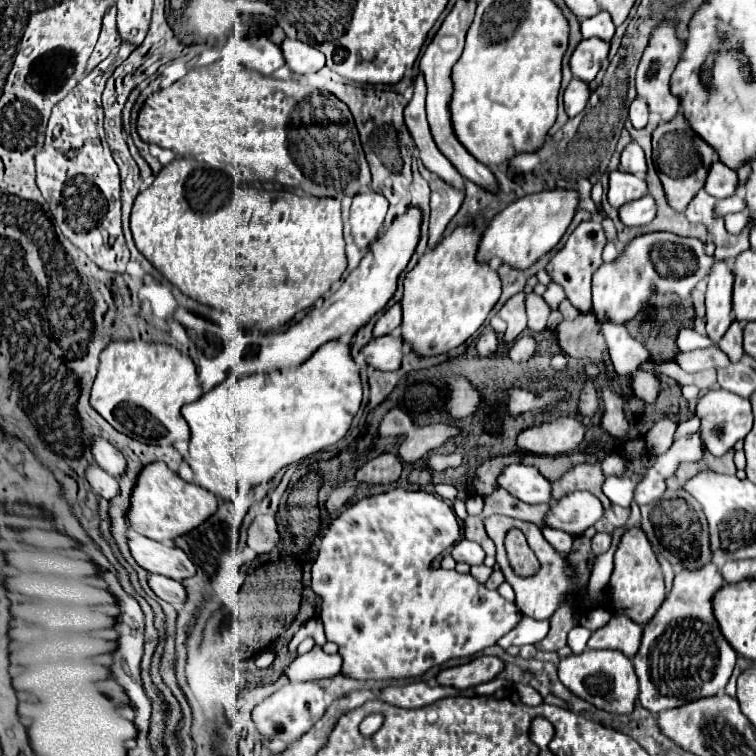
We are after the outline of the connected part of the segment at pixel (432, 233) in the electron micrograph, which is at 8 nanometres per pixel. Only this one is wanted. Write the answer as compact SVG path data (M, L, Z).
M435 180L431 186L431 220L429 220L429 246L435 246L451 218L457 214L461 202L463 202L463 192L455 192L449 184L443 180Z

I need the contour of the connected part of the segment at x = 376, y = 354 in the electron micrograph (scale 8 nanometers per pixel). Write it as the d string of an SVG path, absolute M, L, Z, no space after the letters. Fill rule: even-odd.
M399 334L373 338L363 348L363 356L377 370L397 370L403 360L403 338Z

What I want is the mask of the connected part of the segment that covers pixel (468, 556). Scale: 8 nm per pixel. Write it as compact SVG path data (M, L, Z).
M459 540L453 548L451 548L451 556L455 558L455 562L465 562L469 566L473 564L481 564L485 558L485 552L479 544L471 542L471 540Z

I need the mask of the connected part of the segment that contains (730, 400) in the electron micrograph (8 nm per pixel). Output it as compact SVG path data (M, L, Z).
M723 388L705 392L697 400L695 416L701 420L701 426L699 426L699 432L697 432L699 438L701 438L701 444L713 456L723 456L727 450L731 450L735 446L737 440L743 440L751 432L751 426L753 426L753 412L751 412L749 400L741 398L737 394L731 394Z

